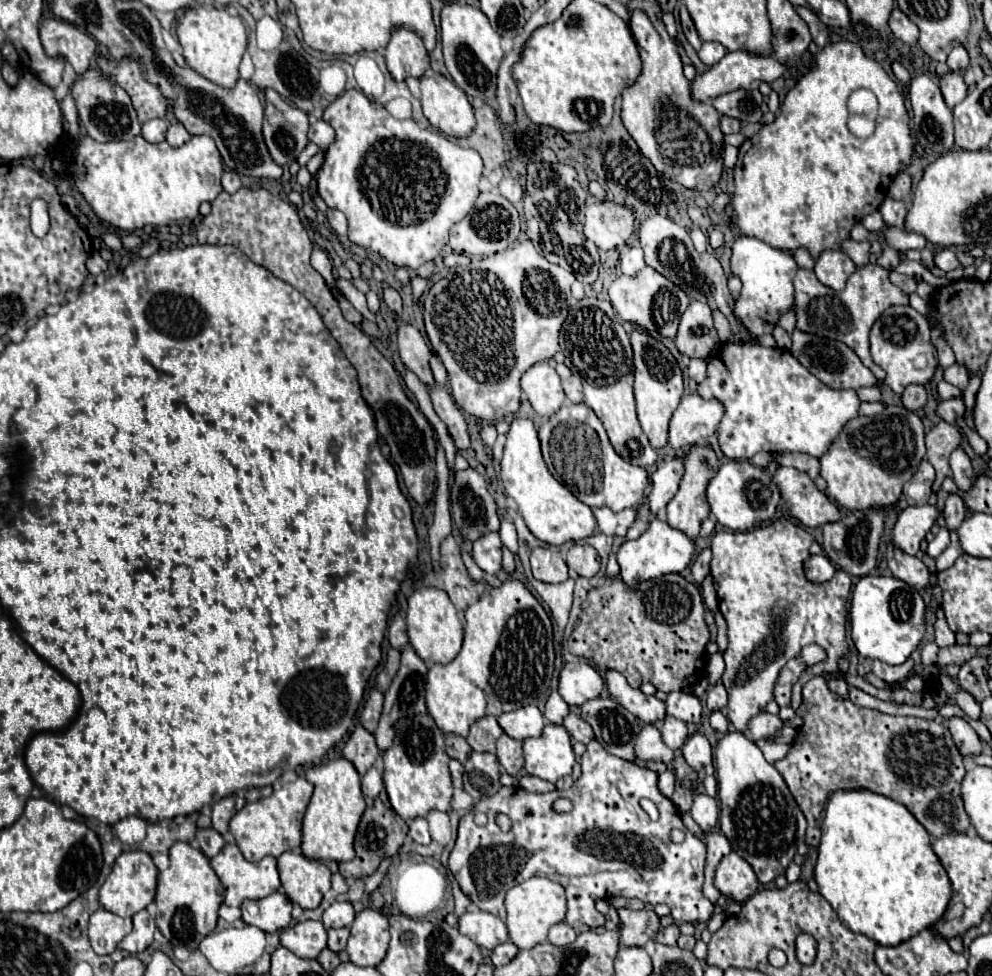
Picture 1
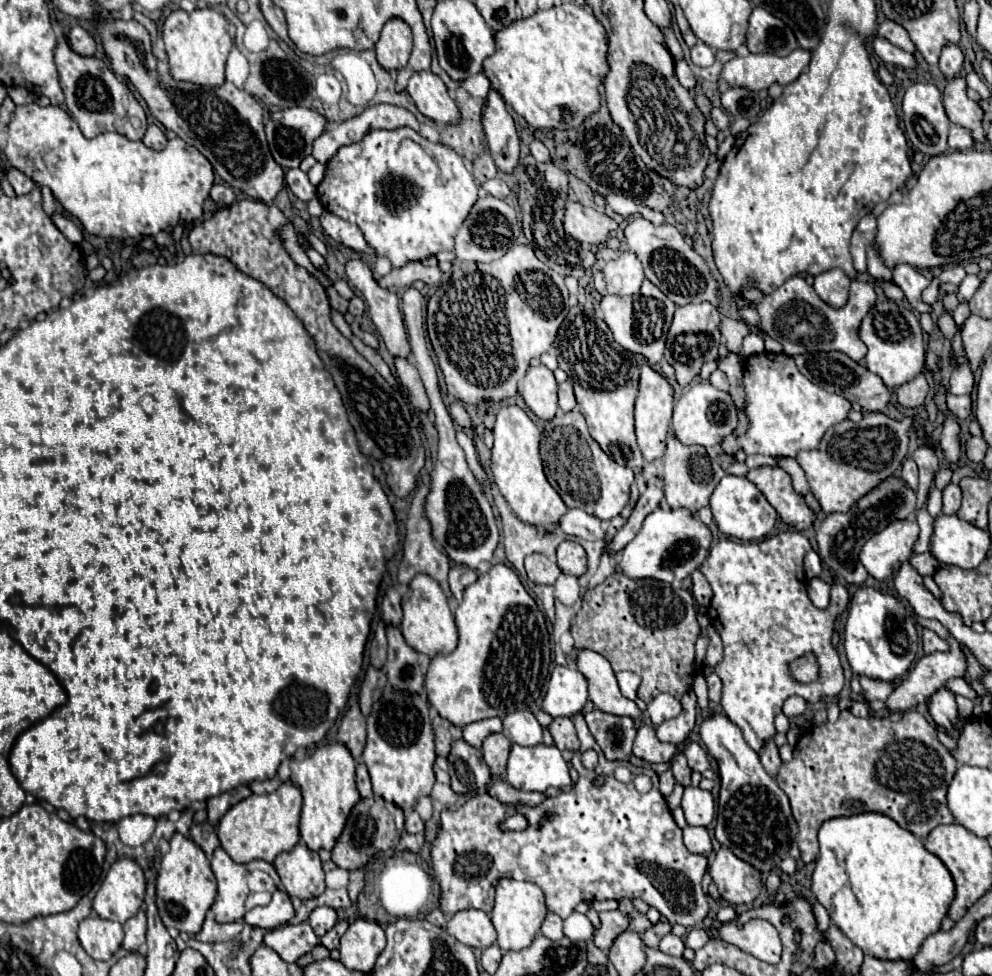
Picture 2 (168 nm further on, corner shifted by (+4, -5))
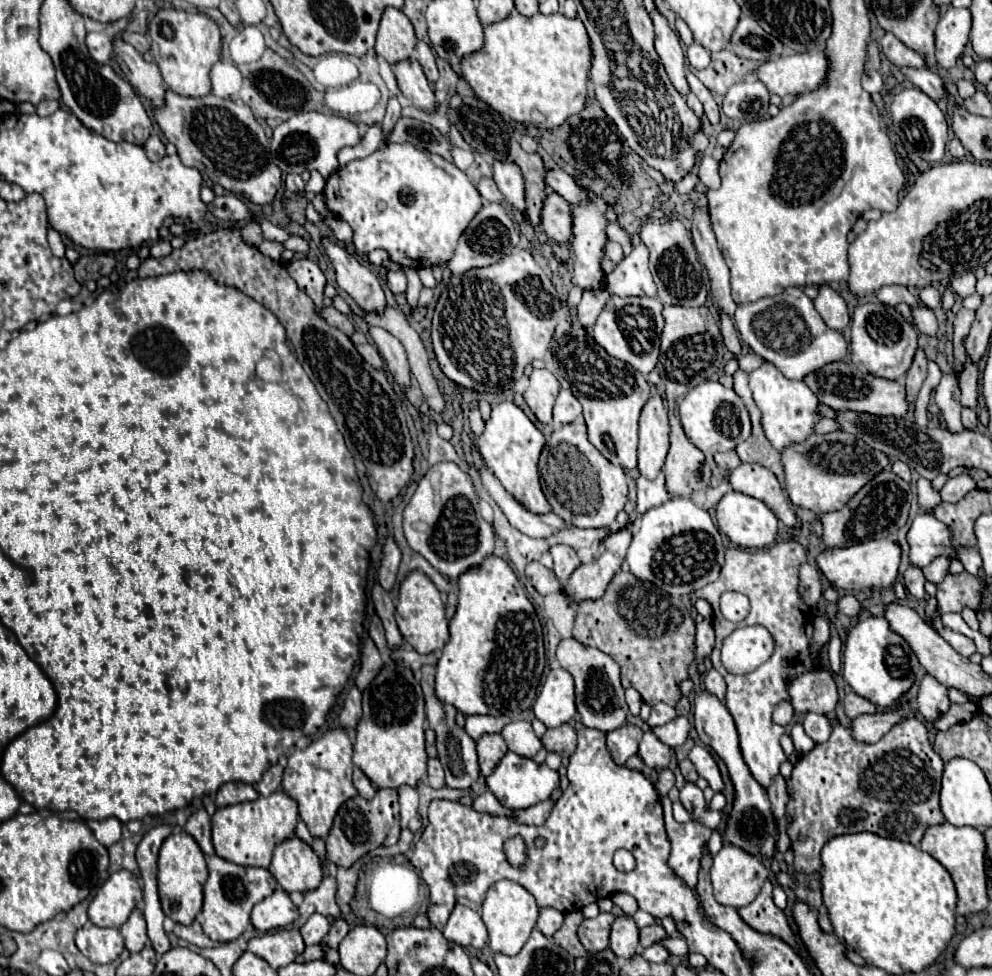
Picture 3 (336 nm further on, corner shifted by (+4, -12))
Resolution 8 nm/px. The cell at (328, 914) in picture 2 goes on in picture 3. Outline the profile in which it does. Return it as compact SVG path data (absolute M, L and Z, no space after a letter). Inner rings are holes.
M320 913L312 915L312 917L306 921L306 925L300 929L306 945L316 945L316 943L320 943L320 941L328 935L328 931L330 931L330 921L328 921L328 917L324 917L324 915L320 915Z

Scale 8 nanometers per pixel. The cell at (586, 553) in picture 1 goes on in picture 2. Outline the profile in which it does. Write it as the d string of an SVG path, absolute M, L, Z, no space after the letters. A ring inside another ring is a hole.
M564 540L556 552L558 552L558 566L564 574L582 576L586 572L586 552L578 542Z

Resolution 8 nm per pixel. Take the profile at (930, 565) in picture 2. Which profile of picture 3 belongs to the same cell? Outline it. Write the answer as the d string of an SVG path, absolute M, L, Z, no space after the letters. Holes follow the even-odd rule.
M908 565L906 573L904 573L904 585L916 599L922 599L926 595L924 583L926 583L926 579L924 579L922 569L916 567L916 565Z

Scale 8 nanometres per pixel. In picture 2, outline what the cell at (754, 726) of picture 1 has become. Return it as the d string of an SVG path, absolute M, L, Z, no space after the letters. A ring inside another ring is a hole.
M768 740L768 742L766 742L764 750L760 752L760 760L762 760L762 764L764 764L764 770L774 778L774 776L776 776L776 772L780 770L780 764L782 764L782 760L780 760L780 754L778 754L778 748L776 748L774 740Z

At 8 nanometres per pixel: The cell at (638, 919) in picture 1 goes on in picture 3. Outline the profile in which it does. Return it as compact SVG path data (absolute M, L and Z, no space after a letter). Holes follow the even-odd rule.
M600 913L594 919L584 919L578 929L578 937L582 945L592 953L604 951L610 943L610 929L614 919L616 917L612 913Z

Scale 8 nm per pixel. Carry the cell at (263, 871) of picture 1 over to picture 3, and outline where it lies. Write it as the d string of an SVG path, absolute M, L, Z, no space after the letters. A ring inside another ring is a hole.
M218 855L208 857L210 877L204 885L204 907L202 907L202 927L212 941L234 941L242 935L250 923L250 911L256 903L266 899L276 891L276 879L268 869L252 869L230 863Z

